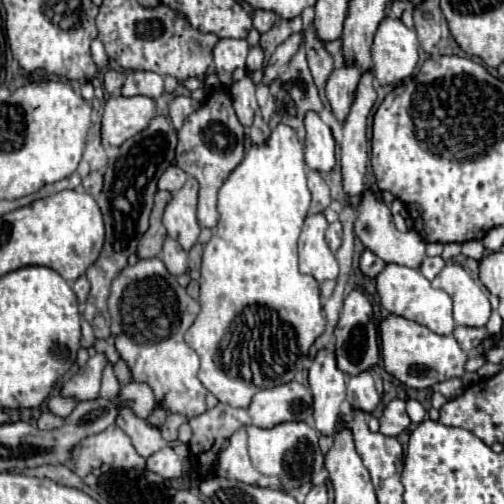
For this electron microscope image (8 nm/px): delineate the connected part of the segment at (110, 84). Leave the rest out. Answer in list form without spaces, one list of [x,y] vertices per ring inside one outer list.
[[[107,70],[107,72],[105,72],[103,86],[105,86],[105,90],[107,90],[109,94],[121,90],[123,82],[125,82],[125,76],[123,76],[123,74],[119,74],[119,72],[115,72],[115,70]]]

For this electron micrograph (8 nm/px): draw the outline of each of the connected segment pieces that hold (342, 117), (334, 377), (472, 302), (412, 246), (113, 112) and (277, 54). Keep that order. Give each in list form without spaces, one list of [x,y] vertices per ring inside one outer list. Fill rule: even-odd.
[[[345,66],[333,70],[329,82],[327,82],[327,100],[331,104],[331,112],[337,122],[345,122],[351,110],[351,104],[355,100],[355,90],[359,84],[361,72],[357,66]]]
[[[323,348],[315,356],[309,368],[309,386],[315,398],[315,428],[323,436],[333,436],[345,400],[345,374],[335,366],[331,348]]]
[[[449,262],[431,286],[453,298],[453,318],[457,324],[485,328],[491,316],[489,298],[461,264]]]
[[[369,190],[363,192],[363,198],[361,198],[357,210],[359,210],[359,218],[357,218],[357,230],[355,232],[361,238],[365,248],[369,248],[373,254],[377,254],[385,262],[403,264],[403,266],[419,270],[419,266],[421,266],[421,262],[425,258],[425,242],[419,238],[419,234],[415,230],[399,232],[395,228],[395,224],[393,224],[391,210]]]
[[[109,96],[105,102],[105,108],[103,108],[103,118],[101,118],[101,144],[105,148],[121,146],[127,138],[135,136],[153,118],[153,106],[155,106],[155,102],[151,98],[143,98],[143,96],[135,96],[135,98]]]
[[[303,32],[299,34],[293,34],[287,42],[283,42],[271,56],[267,68],[265,68],[265,78],[263,78],[263,84],[271,84],[279,72],[285,68],[285,64],[295,56],[295,52],[299,50],[299,44],[303,42]]]

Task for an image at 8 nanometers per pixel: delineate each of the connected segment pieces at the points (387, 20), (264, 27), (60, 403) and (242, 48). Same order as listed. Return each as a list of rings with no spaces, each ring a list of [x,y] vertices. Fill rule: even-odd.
[[[385,16],[371,48],[375,78],[385,86],[411,76],[419,60],[417,48],[415,30],[407,28],[399,18]]]
[[[255,10],[255,14],[253,14],[253,26],[255,26],[255,30],[257,30],[259,34],[267,32],[267,30],[273,26],[273,22],[275,22],[275,20],[277,20],[277,16],[275,16],[273,12]]]
[[[53,396],[49,400],[49,412],[61,416],[61,418],[67,418],[67,414],[71,414],[71,410],[77,406],[75,400],[71,398],[61,398],[61,396]]]
[[[219,40],[217,42],[213,50],[215,72],[225,86],[231,86],[233,82],[231,74],[235,68],[245,68],[247,52],[249,52],[247,40]]]

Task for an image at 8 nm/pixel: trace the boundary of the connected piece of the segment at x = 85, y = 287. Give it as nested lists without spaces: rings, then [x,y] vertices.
[[[81,276],[81,278],[77,278],[71,286],[73,286],[73,292],[77,294],[79,302],[83,304],[83,302],[85,302],[85,298],[87,298],[87,294],[89,294],[89,282],[87,282],[87,278],[85,278],[85,276]]]

